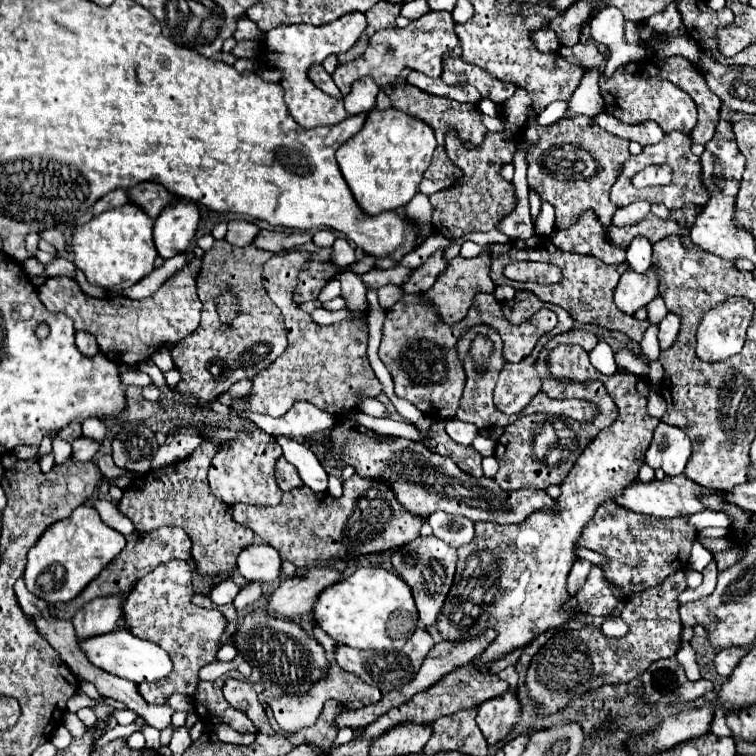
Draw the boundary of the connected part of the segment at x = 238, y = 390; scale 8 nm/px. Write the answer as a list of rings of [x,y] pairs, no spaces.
[[[244,379],[244,381],[236,383],[234,389],[230,389],[228,393],[224,393],[224,395],[220,397],[220,401],[222,401],[222,403],[232,403],[232,399],[244,399],[246,395],[250,395],[250,387],[252,387],[252,383],[250,383],[248,379]]]

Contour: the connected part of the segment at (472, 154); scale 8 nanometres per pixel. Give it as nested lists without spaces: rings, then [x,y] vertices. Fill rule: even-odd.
[[[518,87],[516,93],[502,105],[502,121],[506,125],[504,133],[486,133],[482,147],[476,149],[464,149],[462,141],[456,137],[454,131],[446,135],[446,153],[462,169],[462,177],[452,187],[428,197],[432,203],[432,227],[436,233],[444,235],[446,239],[460,239],[470,231],[490,231],[514,211],[516,207],[514,185],[502,179],[500,169],[502,165],[512,163],[516,139],[528,115],[530,95]]]

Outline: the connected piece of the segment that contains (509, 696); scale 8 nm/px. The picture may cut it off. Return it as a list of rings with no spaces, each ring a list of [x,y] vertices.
[[[506,667],[498,673],[502,681],[508,683],[508,691],[488,699],[480,705],[478,711],[478,727],[486,739],[488,745],[496,745],[498,741],[504,741],[512,727],[520,721],[520,701],[518,701],[518,673],[514,667]]]

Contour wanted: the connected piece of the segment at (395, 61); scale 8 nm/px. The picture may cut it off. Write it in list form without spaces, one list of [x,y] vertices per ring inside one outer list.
[[[430,11],[430,13],[422,15],[420,19],[412,21],[404,29],[394,27],[394,29],[386,29],[386,31],[376,31],[368,41],[364,55],[350,61],[350,63],[338,65],[336,71],[332,73],[332,79],[334,79],[336,87],[340,89],[340,93],[348,95],[350,85],[356,79],[366,77],[366,75],[370,75],[378,83],[378,87],[382,87],[382,89],[394,85],[404,69],[414,69],[414,71],[420,71],[428,77],[440,77],[444,57],[448,53],[452,53],[456,45],[458,45],[458,41],[456,41],[456,33],[454,33],[452,15],[446,11],[438,11],[438,13]]]

